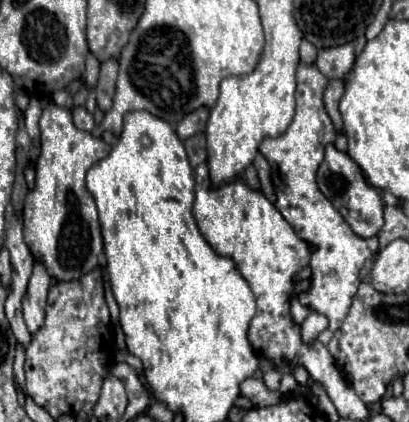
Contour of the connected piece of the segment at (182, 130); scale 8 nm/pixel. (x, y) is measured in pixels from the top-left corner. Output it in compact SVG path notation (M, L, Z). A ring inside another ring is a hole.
M199 108L197 112L191 112L189 116L185 116L185 120L181 120L177 124L177 134L181 140L187 140L195 134L201 134L205 130L205 124L207 124L207 118L209 118L209 110L207 108Z

